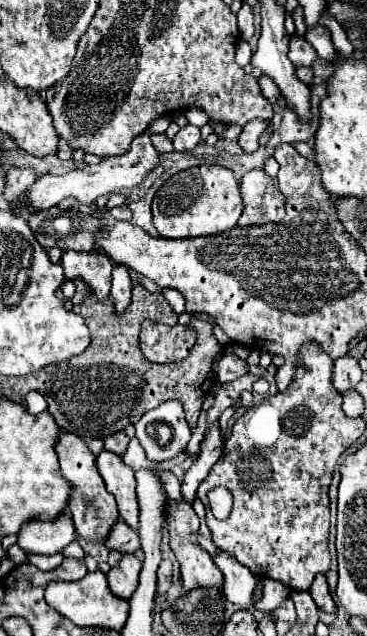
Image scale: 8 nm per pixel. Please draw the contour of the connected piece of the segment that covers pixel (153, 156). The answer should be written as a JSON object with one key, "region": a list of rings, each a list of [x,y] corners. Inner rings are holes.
{"region":[[[146,130],[132,140],[130,150],[122,156],[106,156],[96,166],[86,166],[82,170],[76,168],[76,170],[72,170],[68,174],[62,174],[62,176],[46,174],[46,176],[38,178],[28,188],[28,202],[32,202],[32,206],[38,208],[38,210],[40,208],[50,208],[50,206],[58,204],[60,200],[64,200],[68,196],[78,198],[78,202],[82,202],[82,204],[92,204],[92,202],[96,202],[98,196],[138,188],[146,180],[146,176],[160,166],[160,158],[162,158],[162,154],[152,146],[150,132]]]}

